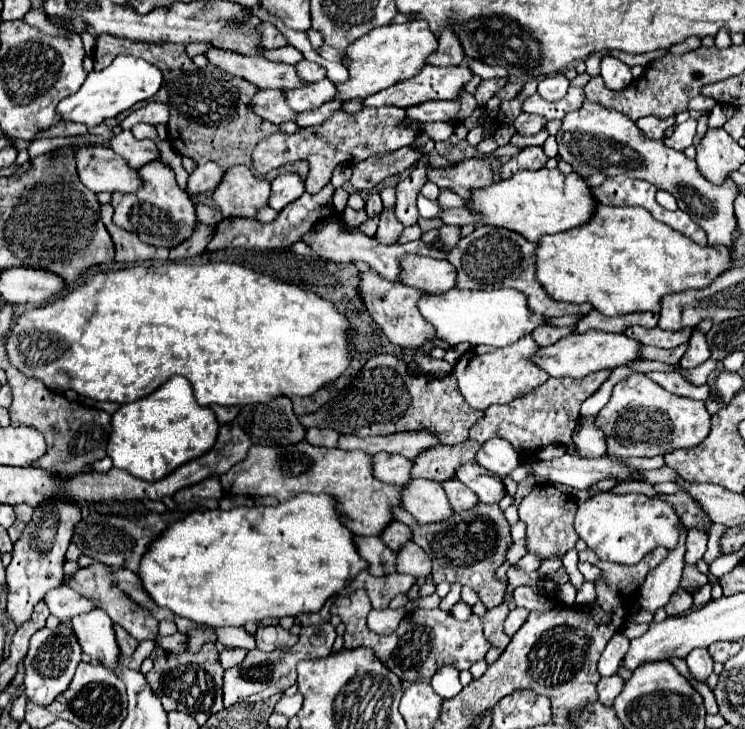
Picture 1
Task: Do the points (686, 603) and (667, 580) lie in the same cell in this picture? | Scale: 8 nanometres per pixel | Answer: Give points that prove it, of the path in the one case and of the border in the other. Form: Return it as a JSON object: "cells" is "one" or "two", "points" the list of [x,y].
{"cells":"two","points":[[664,608],[667,606],[667,603],[669,603],[669,601],[671,600],[672,595],[680,587]]}

